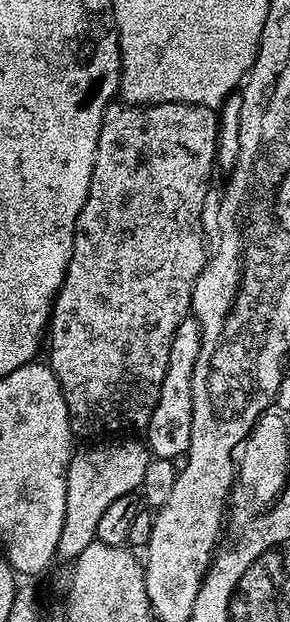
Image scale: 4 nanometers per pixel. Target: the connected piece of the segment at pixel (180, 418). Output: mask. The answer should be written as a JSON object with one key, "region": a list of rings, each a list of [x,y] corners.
{"region":[[[194,317],[186,318],[178,329],[174,329],[174,341],[170,345],[170,361],[166,365],[166,377],[162,377],[162,393],[158,393],[158,405],[154,405],[154,413],[150,417],[150,425],[146,432],[148,450],[155,458],[175,461],[180,456],[187,456],[192,432],[192,378],[194,377],[194,361],[198,361],[198,349],[202,341],[200,322]]]}

